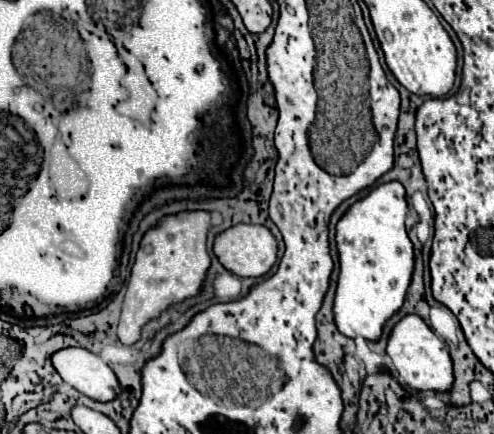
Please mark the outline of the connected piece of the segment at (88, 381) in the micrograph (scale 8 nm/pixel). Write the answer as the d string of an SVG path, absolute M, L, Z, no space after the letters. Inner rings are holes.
M65 348L55 352L53 366L67 384L87 398L97 402L119 398L119 380L115 372L97 354L85 348Z

